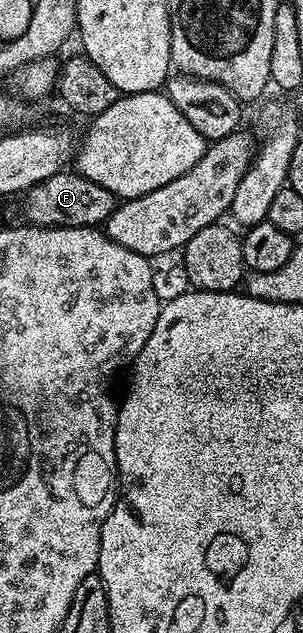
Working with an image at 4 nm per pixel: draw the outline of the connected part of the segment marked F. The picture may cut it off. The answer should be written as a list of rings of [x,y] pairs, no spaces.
[[[72,170],[59,172],[57,175],[44,179],[42,183],[29,188],[23,195],[22,200],[24,200],[22,204],[22,210],[25,214],[24,218],[29,223],[40,227],[63,228],[93,228],[107,225],[110,214],[116,209],[118,203],[117,196],[106,187],[90,182],[89,179]]]

